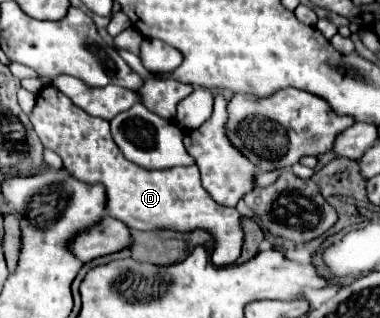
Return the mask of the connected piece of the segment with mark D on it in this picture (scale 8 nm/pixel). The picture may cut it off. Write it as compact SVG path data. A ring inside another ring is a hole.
M52 83L38 91L30 121L42 145L62 157L64 167L70 171L70 175L82 183L102 183L106 187L106 215L140 231L206 229L216 239L212 251L212 263L216 267L234 263L238 259L244 239L240 213L236 209L214 203L214 199L206 195L206 189L200 185L200 171L196 165L172 167L166 171L148 171L130 163L112 141L108 121L92 117L76 107Z

